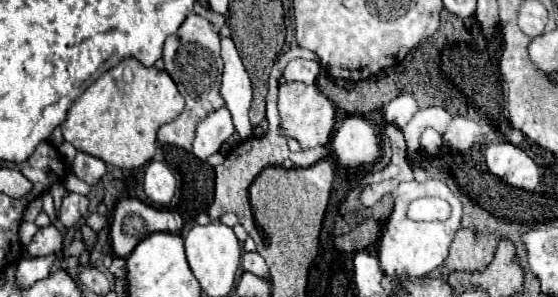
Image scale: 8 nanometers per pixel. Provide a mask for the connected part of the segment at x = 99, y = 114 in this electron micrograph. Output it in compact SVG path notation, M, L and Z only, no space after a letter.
M127 57L105 71L79 99L75 99L61 123L61 131L63 139L77 151L121 169L135 169L153 159L159 127L173 121L183 107L185 99L165 69L157 69L155 65L145 67L139 59Z

